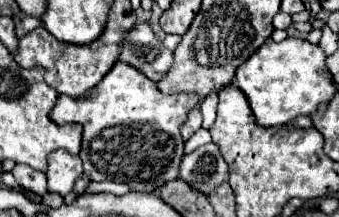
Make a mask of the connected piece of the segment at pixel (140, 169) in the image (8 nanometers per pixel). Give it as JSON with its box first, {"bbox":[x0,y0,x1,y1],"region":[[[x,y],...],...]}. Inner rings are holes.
{"bbox":[49,62,203,192],"region":[[[115,62],[105,78],[85,94],[85,98],[59,94],[49,118],[57,124],[77,122],[83,126],[79,158],[83,160],[83,172],[91,180],[113,180],[123,182],[137,192],[157,192],[157,186],[179,176],[185,146],[179,128],[181,122],[185,122],[187,110],[201,100],[203,98],[193,98],[193,94],[165,96],[157,90],[157,84],[139,70]]]}

